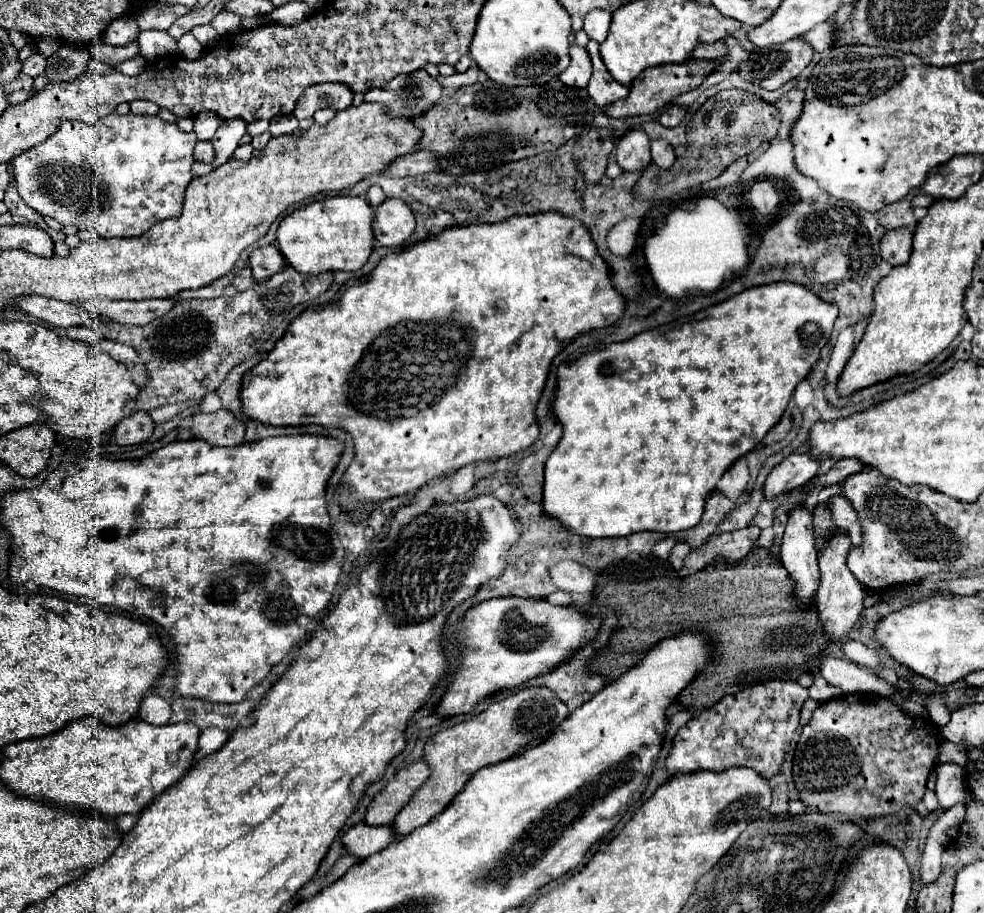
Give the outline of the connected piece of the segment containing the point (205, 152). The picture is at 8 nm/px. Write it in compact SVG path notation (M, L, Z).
M209 140L195 144L195 160L203 162L203 164L211 164L215 160L215 150L213 150L213 144Z

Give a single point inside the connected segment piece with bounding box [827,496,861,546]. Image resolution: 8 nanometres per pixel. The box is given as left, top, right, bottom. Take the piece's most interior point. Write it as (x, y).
(843, 515)

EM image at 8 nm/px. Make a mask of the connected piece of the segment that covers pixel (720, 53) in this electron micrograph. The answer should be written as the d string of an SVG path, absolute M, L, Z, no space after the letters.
M725 40L707 44L707 46L697 46L693 52L693 58L701 58L701 60L721 60L725 54L729 52Z

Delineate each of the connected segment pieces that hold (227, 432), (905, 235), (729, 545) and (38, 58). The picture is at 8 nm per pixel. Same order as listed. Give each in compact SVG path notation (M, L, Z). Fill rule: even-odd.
M217 410L211 414L195 412L193 426L189 430L195 438L205 440L211 446L239 446L245 436L243 420L235 418L227 410Z
M895 228L883 234L881 256L891 266L905 264L911 256L911 232L907 228Z
M749 526L743 530L713 534L701 548L689 552L689 556L683 560L683 568L677 572L677 576L680 578L691 576L717 560L725 560L727 564L741 562L753 550L753 544L760 532L760 528Z
M33 54L31 58L27 58L23 62L23 74L29 74L33 78L43 74L43 68L45 68L45 56L43 54Z

